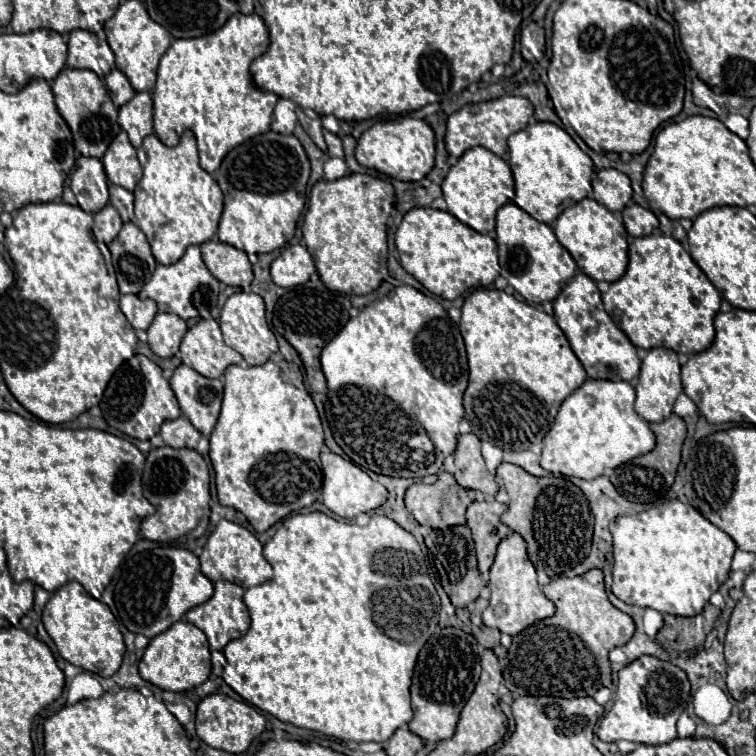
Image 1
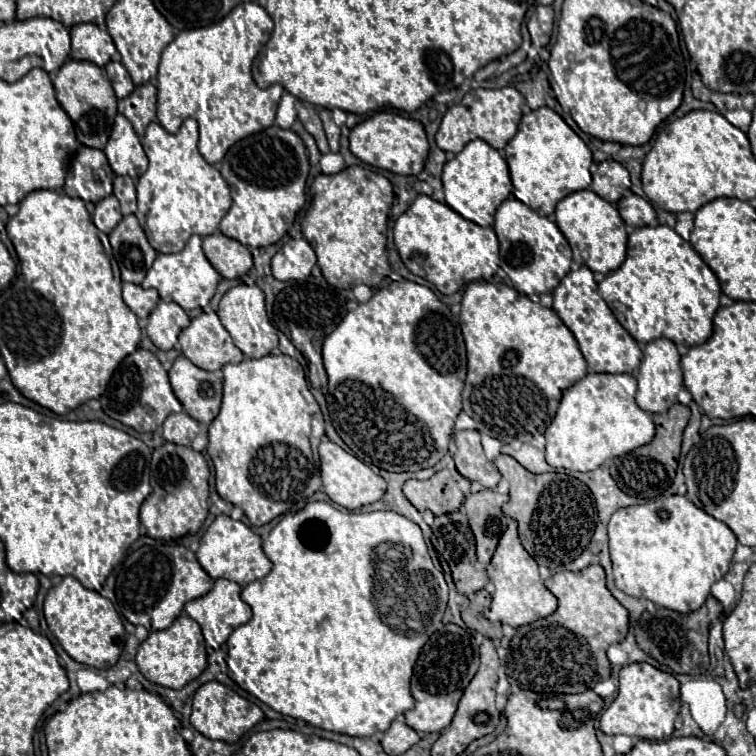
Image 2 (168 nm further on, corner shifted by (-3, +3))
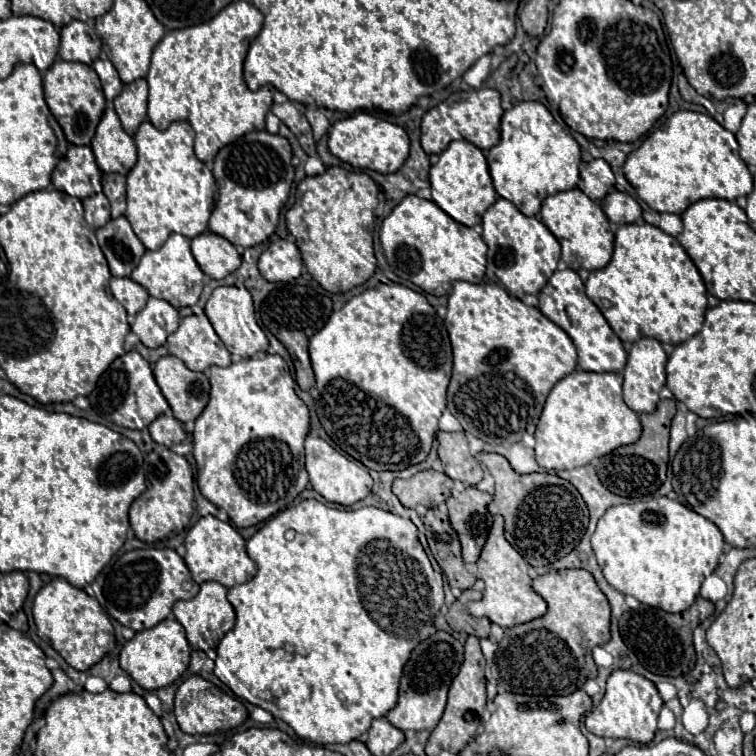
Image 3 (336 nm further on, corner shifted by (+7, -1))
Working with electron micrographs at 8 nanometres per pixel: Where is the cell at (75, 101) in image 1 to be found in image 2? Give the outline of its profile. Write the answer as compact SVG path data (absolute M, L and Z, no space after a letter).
M69 59L57 71L53 85L55 85L57 101L67 111L67 115L71 117L71 121L75 125L77 141L81 141L83 145L93 147L93 149L103 149L109 139L113 119L117 115L117 97L115 97L115 91L111 87L111 81L107 79L105 71L97 65L91 65L91 61Z

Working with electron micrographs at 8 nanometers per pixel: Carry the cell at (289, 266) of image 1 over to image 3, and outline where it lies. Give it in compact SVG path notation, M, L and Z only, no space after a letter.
M275 239L259 257L259 271L267 281L293 281L301 275L303 259L291 239Z

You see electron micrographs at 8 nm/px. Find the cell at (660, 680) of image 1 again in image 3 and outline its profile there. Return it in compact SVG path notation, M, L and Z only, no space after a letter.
M613 671L607 679L607 691L603 701L591 709L585 717L585 727L597 737L629 739L635 743L651 743L657 731L657 717L663 707L663 699L657 687L635 671Z

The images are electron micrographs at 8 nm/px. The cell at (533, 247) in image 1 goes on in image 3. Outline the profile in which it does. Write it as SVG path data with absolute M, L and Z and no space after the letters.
M497 199L483 215L483 241L487 243L487 269L491 269L505 285L511 297L523 299L529 293L539 293L555 273L561 245L555 235L537 219L523 215L511 201Z

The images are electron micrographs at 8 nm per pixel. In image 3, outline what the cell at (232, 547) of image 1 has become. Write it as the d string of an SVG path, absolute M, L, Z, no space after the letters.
M213 515L201 517L187 533L185 537L185 563L197 583L205 581L217 581L225 585L227 589L247 583L257 575L257 565L253 559L249 559L247 549L245 549L245 539L233 529L231 523L223 523Z

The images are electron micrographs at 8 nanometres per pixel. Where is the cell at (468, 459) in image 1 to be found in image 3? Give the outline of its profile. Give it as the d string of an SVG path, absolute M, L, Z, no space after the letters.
M463 431L459 433L437 433L439 441L439 459L445 467L445 473L455 481L465 481L469 485L477 485L483 479L483 467L469 453L467 437Z

